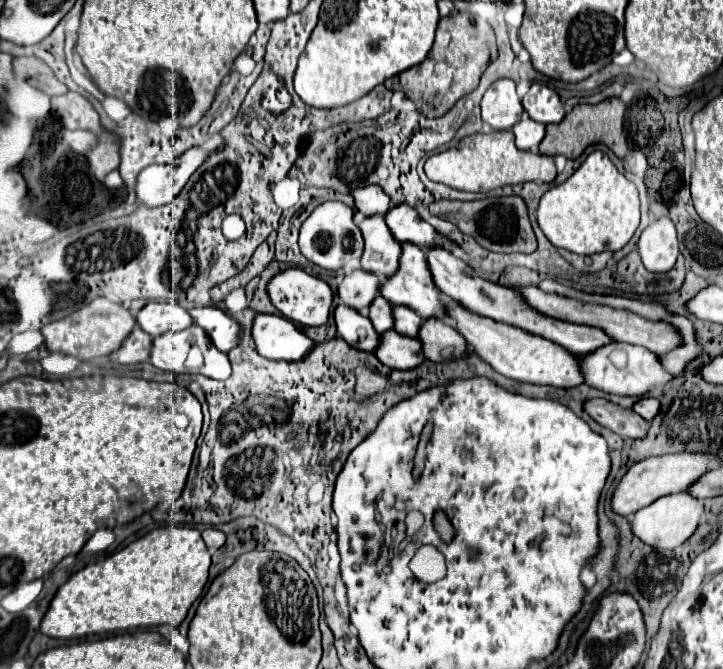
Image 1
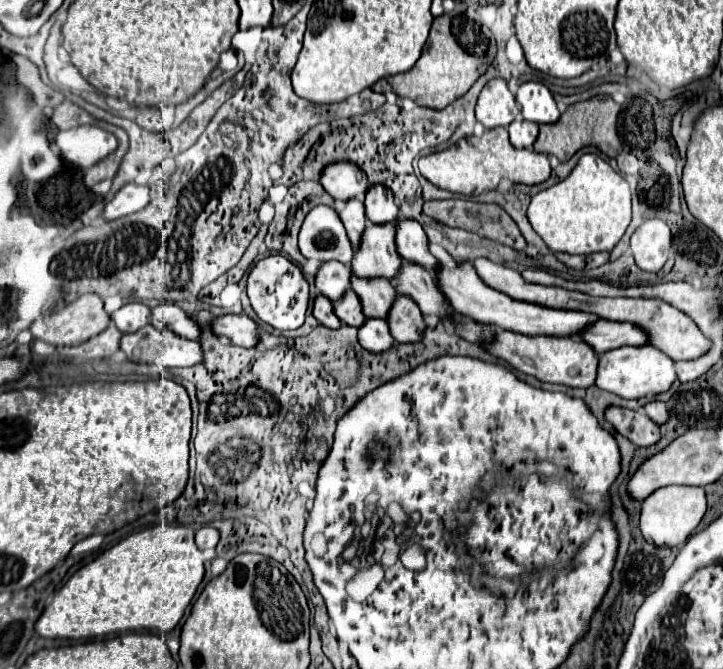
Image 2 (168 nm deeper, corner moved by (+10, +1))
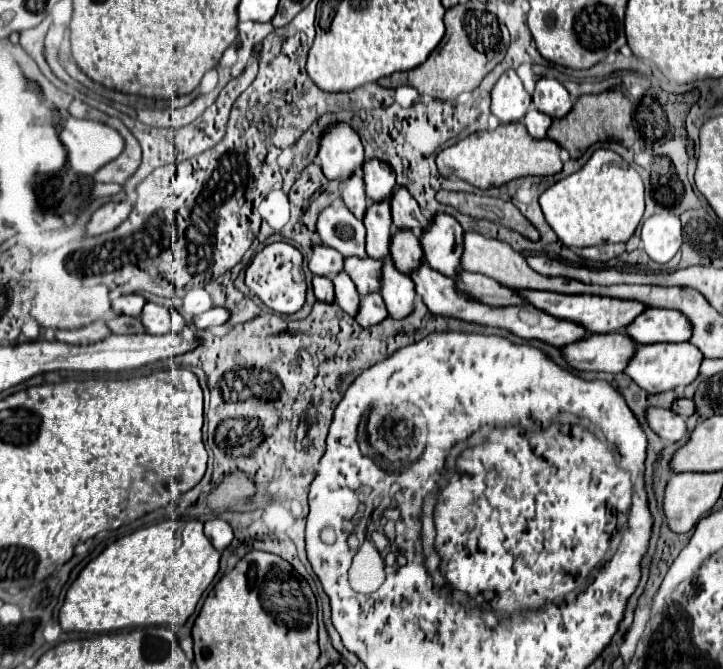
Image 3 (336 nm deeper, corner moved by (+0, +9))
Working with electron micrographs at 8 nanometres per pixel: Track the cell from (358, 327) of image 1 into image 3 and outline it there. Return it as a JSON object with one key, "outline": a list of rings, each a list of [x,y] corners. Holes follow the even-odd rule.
{"outline":[[[314,277],[312,279],[312,289],[314,289],[316,299],[326,301],[326,303],[332,303],[334,301],[334,287],[332,287],[332,281],[330,279]]]}

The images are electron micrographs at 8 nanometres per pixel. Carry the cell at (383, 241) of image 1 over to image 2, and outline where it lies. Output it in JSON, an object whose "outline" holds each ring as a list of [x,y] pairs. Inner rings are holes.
{"outline":[[[350,199],[346,203],[346,209],[340,213],[340,219],[348,231],[348,237],[352,241],[352,247],[358,249],[362,241],[362,231],[366,229],[366,211],[362,207],[362,199]]]}

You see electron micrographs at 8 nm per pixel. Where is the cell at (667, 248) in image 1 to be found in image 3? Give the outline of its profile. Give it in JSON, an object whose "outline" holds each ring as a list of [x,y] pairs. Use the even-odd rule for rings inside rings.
{"outline":[[[658,213],[642,225],[642,245],[656,263],[668,263],[682,245],[682,225],[672,213]]]}

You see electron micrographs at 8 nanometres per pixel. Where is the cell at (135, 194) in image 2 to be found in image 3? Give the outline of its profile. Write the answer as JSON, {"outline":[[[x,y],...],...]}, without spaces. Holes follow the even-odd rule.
{"outline":[[[106,203],[100,209],[94,211],[90,223],[86,225],[86,237],[88,235],[102,235],[112,229],[116,229],[130,213],[128,203]]]}

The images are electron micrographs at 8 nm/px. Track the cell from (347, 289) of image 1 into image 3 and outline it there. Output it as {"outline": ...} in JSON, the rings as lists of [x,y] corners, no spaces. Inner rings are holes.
{"outline":[[[316,245],[316,247],[312,247],[312,255],[308,259],[308,269],[314,275],[324,275],[324,277],[336,275],[338,271],[342,271],[342,255],[324,245]]]}

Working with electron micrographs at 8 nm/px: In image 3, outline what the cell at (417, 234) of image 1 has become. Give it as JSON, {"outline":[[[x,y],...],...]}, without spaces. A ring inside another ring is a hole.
{"outline":[[[368,159],[364,161],[362,171],[364,171],[366,195],[370,201],[384,201],[392,195],[396,187],[396,177],[392,167],[388,167],[388,163],[378,159]]]}

